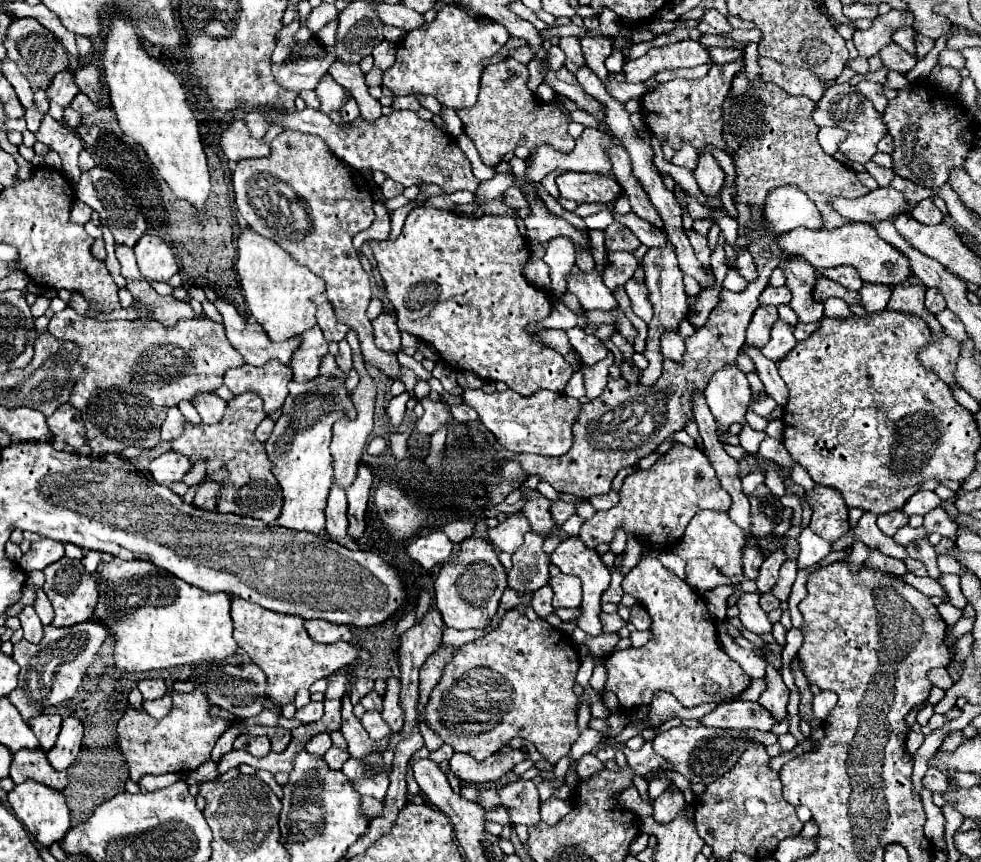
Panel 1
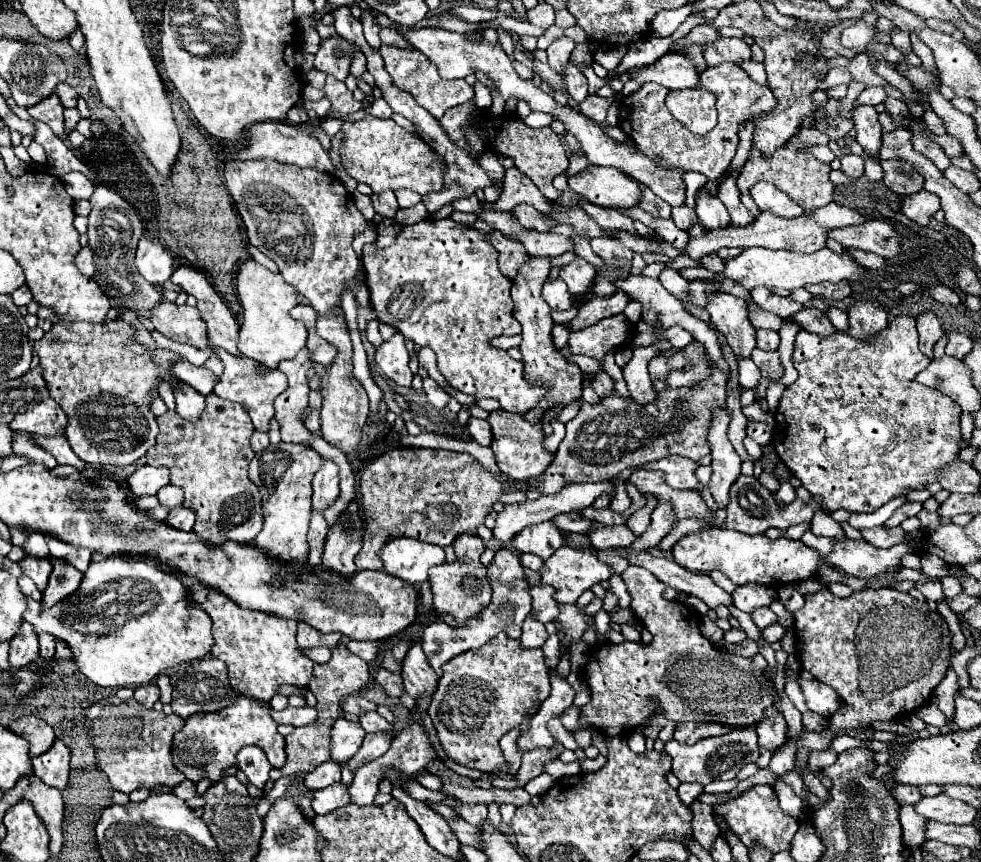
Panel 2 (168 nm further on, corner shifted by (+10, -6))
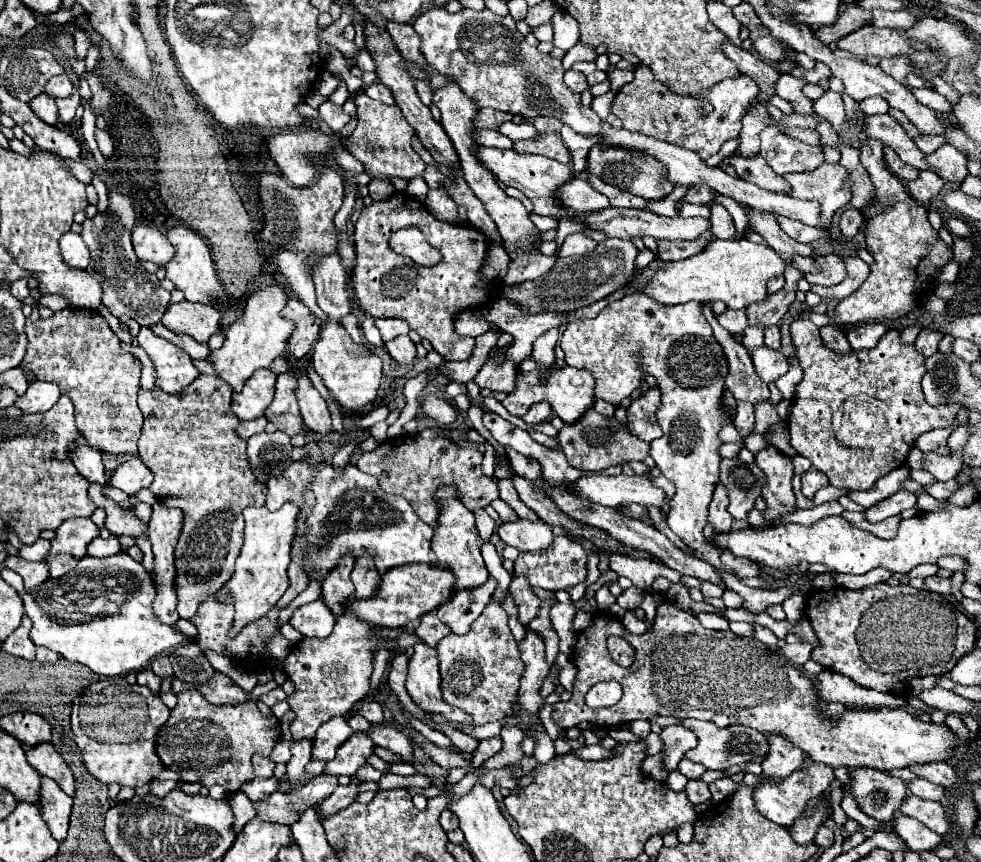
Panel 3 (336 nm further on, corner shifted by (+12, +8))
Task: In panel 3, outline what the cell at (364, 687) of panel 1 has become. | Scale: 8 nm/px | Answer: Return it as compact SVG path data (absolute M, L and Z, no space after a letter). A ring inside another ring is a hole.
M363 699L363 701L359 703L357 709L359 709L357 713L361 713L369 723L383 721L383 709L381 709L381 703L375 701L375 699Z

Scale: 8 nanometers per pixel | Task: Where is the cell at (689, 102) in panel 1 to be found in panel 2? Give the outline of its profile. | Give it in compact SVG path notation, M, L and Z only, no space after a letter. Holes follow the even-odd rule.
M721 63L709 67L701 75L701 85L717 95L719 123L707 135L693 135L683 123L673 119L665 105L667 87L657 83L645 83L639 91L627 95L619 103L619 127L627 133L631 141L637 143L645 155L661 157L665 167L681 167L685 171L703 173L707 179L717 179L725 173L731 159L735 157L739 145L739 129L745 119L755 117L755 113L765 113L775 107L775 95L769 87L757 85L741 67L733 63Z

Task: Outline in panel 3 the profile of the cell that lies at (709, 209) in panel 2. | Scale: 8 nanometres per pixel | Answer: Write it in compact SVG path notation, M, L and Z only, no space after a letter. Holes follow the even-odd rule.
M717 201L709 203L709 209L711 209L711 223L713 223L711 233L719 239L733 239L735 237L735 225L733 225L733 219L727 213L727 209L723 205L719 205Z

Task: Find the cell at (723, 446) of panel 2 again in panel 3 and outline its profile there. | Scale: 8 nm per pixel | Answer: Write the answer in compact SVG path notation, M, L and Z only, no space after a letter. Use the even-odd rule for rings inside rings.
M721 483L715 487L715 493L709 505L709 523L715 527L717 533L731 529L731 523L733 523L733 517L727 513L727 489L723 489Z

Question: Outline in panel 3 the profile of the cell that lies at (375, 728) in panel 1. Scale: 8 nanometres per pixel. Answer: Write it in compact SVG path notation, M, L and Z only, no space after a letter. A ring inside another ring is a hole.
M331 717L331 721L325 721L319 727L319 733L313 741L313 759L331 761L335 757L335 749L347 741L347 737L353 735L353 729L349 727L345 717Z

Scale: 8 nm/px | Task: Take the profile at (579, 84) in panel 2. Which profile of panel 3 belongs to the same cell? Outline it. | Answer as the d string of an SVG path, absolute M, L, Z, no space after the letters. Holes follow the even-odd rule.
M567 69L565 71L565 85L575 91L575 93L583 93L585 89L589 89L589 83L587 83L587 77L579 71L573 71L573 69Z

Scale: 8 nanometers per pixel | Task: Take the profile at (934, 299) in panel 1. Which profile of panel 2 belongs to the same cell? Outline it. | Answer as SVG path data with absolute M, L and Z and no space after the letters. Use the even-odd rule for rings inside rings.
M925 311L917 317L917 331L919 331L919 349L921 349L921 353L925 357L933 359L933 347L939 341L939 337L943 335L941 321L931 311Z

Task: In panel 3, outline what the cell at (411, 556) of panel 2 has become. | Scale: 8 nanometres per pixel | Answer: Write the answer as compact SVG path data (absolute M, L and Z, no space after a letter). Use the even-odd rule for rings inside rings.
M295 461L287 467L287 471L273 479L267 481L267 507L269 509L279 509L285 501L295 501L299 507L303 505L303 499L301 499L301 491L305 487L309 487L315 491L317 495L317 505L313 507L311 515L307 517L307 525L309 525L309 531L307 531L307 541L311 545L311 551L309 551L309 559L305 561L305 571L309 573L311 569L315 569L315 579L323 579L323 575L333 569L337 565L337 559L347 551L347 549L353 549L355 555L361 553L361 549L367 549L373 557L375 557L375 567L379 573L385 573L387 569L391 567L397 567L397 565L405 565L405 563L429 563L431 561L431 539L433 539L433 529L423 523L415 511L411 509L411 505L399 497L399 495L387 495L381 491L377 479L373 475L367 475L367 473L361 473L355 465L347 465L345 473L343 475L337 475L329 463L321 465L319 473L313 475L307 467L305 461Z

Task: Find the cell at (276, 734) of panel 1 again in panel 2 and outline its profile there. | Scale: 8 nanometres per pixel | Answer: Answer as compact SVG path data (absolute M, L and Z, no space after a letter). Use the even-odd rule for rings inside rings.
M237 697L237 701L231 707L225 707L221 711L213 713L195 713L191 715L183 729L175 733L173 737L173 765L177 771L181 771L189 781L199 783L201 779L209 779L211 783L217 783L223 779L223 773L233 767L235 755L241 747L255 745L263 749L269 757L269 763L273 767L283 767L287 761L285 755L285 739L277 733L277 723L269 715L271 709L261 707L257 699L251 697Z

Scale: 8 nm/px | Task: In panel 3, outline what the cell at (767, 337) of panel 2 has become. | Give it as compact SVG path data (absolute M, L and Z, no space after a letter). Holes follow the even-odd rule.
M769 325L765 329L765 345L771 349L781 349L781 335L779 335L777 325Z

